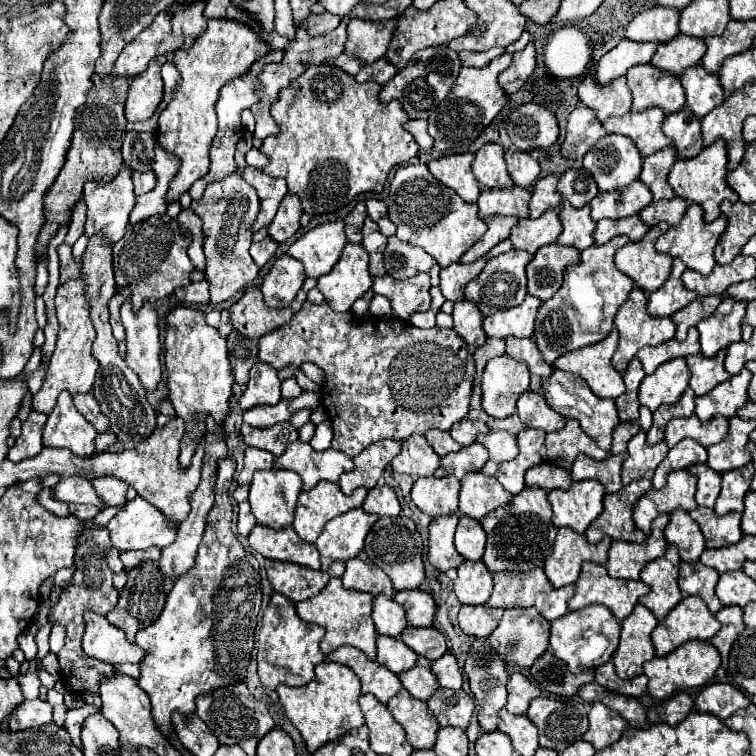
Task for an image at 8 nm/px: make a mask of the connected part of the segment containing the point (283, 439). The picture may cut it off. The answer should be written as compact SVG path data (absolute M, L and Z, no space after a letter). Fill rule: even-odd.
M289 421L276 424L270 429L256 429L256 427L250 427L244 423L240 433L242 433L246 445L270 451L274 457L282 455L282 451L286 449L284 447L286 443L298 439L298 431L290 425ZM282 431L286 431L286 433L282 433Z

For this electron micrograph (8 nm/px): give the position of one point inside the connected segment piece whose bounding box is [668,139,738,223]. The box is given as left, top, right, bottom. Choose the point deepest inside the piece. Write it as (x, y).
(702, 180)

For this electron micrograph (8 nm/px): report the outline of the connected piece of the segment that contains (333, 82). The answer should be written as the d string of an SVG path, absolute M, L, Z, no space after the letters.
M318 65L306 69L298 81L294 81L288 89L282 89L278 101L272 105L272 117L276 119L280 133L264 139L260 147L260 151L270 159L262 171L270 177L284 177L288 193L300 197L304 213L330 213L344 207L346 201L352 201L360 193L380 193L390 169L410 161L418 153L414 137L402 129L402 123L408 121L408 115L398 101L382 105L378 101L380 89L382 87L376 83L356 83L352 75L336 67Z

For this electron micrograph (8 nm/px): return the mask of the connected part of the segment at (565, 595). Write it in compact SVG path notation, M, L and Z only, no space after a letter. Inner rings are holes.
M564 585L560 589L552 589L550 593L540 593L536 597L534 607L542 617L554 621L568 613L568 599L574 595L574 585Z

